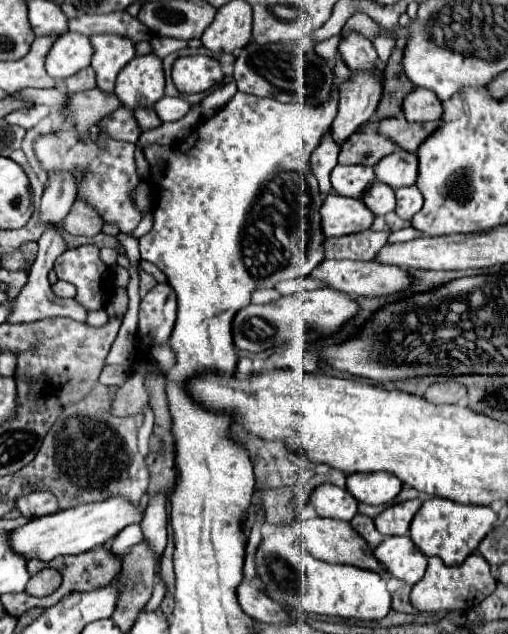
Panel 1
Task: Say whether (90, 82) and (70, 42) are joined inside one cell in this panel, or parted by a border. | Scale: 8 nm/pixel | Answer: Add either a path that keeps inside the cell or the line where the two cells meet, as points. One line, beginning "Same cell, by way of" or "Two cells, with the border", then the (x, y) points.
Two cells, with the border (61, 82), (64, 79), (67, 79), (68, 77), (74, 75), (74, 73), (78, 73), (80, 69), (85, 69), (86, 67), (91, 66)

